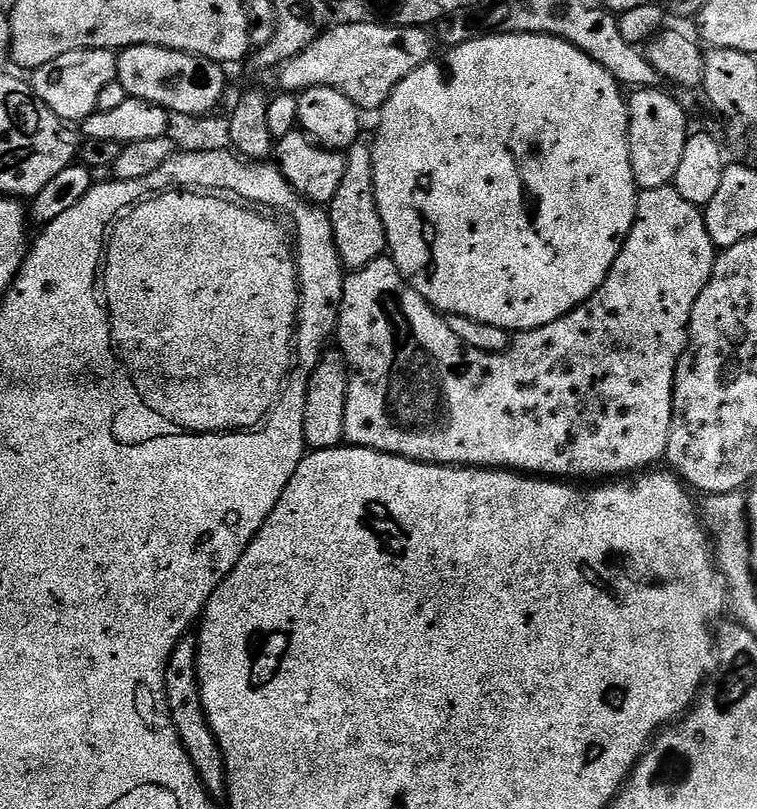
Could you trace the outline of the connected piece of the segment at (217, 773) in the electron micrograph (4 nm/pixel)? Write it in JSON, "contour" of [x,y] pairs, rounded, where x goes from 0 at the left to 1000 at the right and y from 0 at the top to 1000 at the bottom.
{"contour":[[[244,784],[238,787],[232,802],[222,815],[222,871],[227,878],[227,890],[232,901],[243,913],[243,923],[248,926],[248,936],[256,942],[264,963],[269,965],[276,979],[289,980],[299,969],[296,958],[296,936],[291,933],[291,922],[285,910],[275,899],[275,892],[264,869],[264,853],[259,839],[259,797],[260,787]]]}

